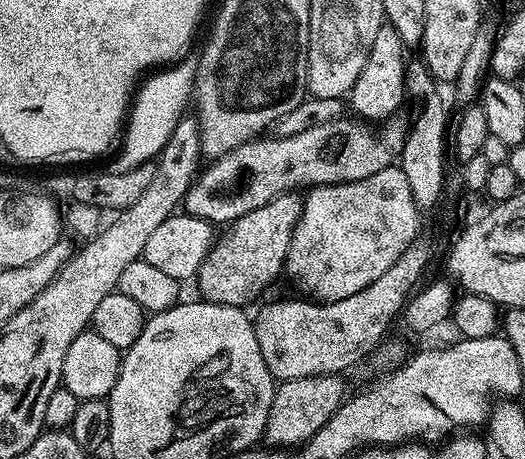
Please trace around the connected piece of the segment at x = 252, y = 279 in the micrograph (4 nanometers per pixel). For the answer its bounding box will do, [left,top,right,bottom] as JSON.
[197,193,303,308]

